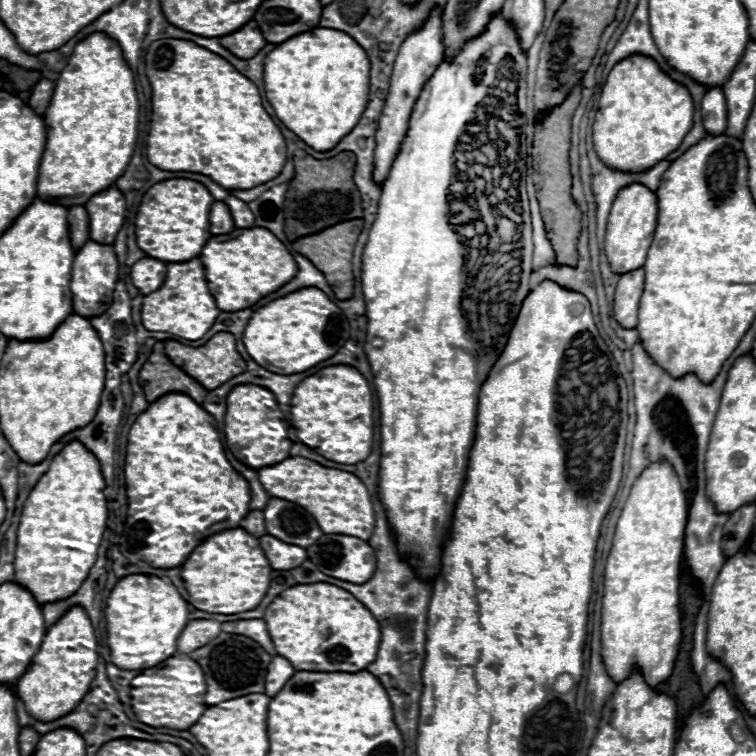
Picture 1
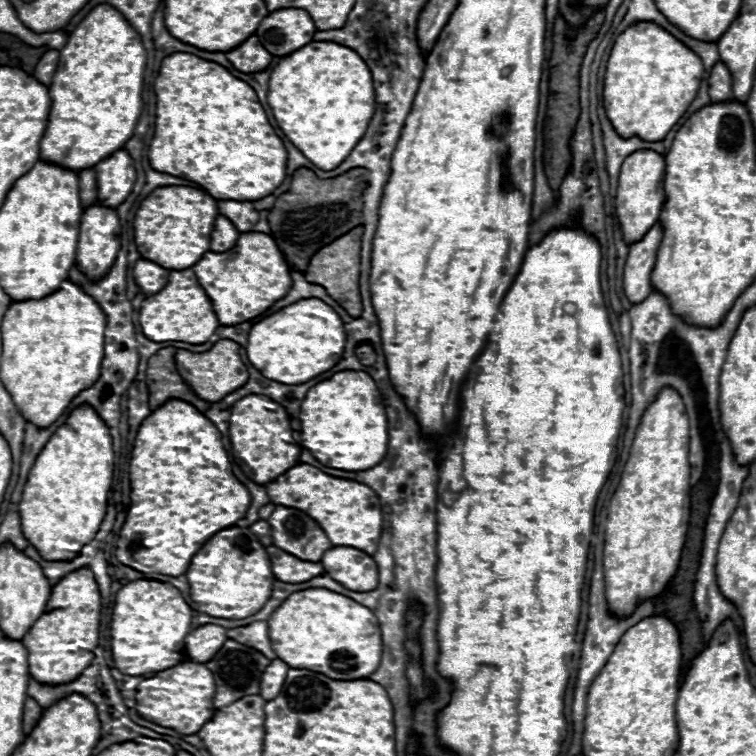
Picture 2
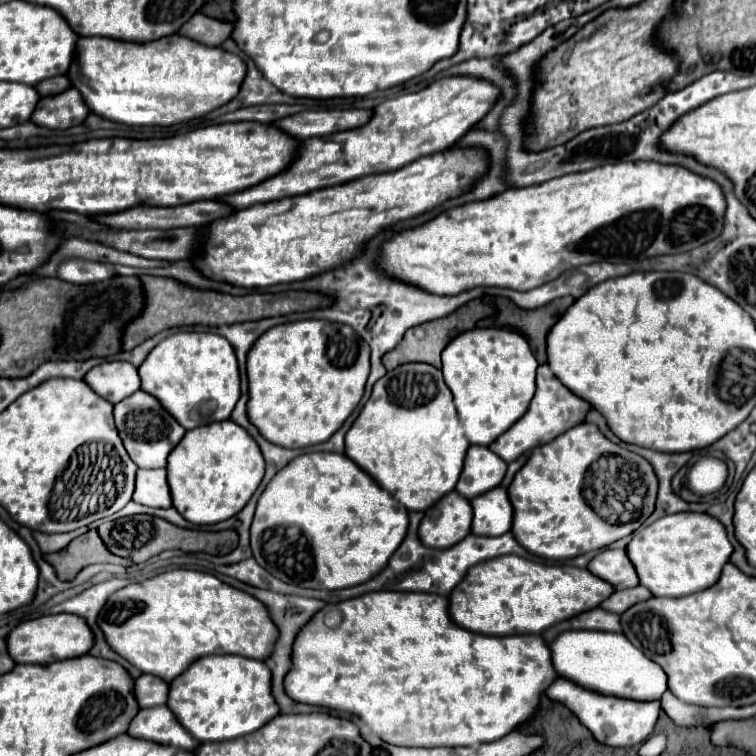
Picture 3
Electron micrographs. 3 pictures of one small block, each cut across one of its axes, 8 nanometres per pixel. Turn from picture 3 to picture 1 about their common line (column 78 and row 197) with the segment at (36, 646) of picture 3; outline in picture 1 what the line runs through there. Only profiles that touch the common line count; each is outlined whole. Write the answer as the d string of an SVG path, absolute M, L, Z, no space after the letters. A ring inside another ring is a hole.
M632 184L618 192L608 216L608 228L604 238L604 254L608 258L612 272L626 274L644 266L656 228L656 216L658 216L658 200L656 194L650 192L646 186Z

